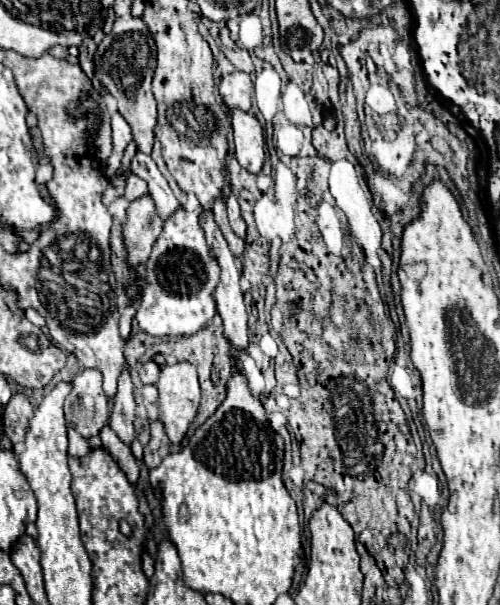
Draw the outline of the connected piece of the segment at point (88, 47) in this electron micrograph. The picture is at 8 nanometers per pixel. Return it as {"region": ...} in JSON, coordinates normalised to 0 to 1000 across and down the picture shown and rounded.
{"region":[[[170,61],[166,71],[158,74],[158,107],[178,127],[186,124],[186,88],[190,88],[190,81],[194,81],[194,74],[186,71],[182,61]]]}

